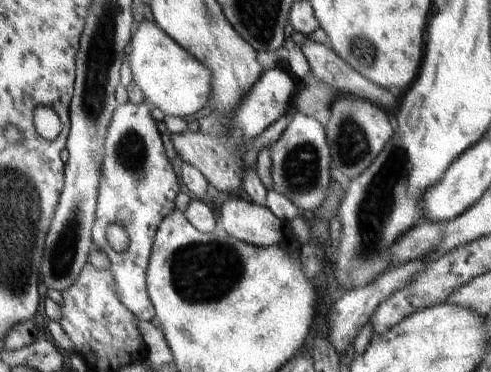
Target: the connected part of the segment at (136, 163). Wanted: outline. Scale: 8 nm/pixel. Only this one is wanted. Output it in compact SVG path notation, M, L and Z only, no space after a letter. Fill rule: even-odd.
M128 101L118 105L104 143L92 240L109 258L118 299L143 321L151 322L156 317L148 294L146 271L159 224L176 209L179 191L177 175L165 155L161 133L147 102L134 104ZM111 224L123 226L129 236L130 244L125 251L115 251L109 245L106 231Z

